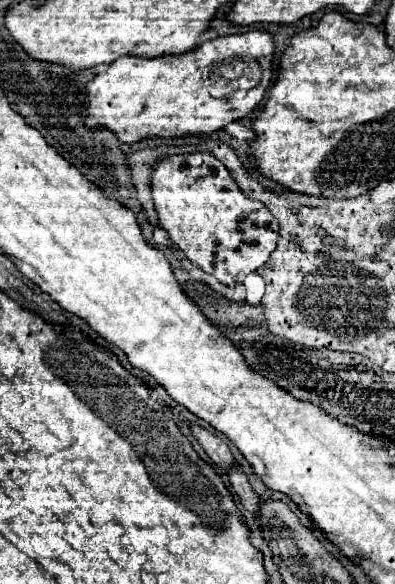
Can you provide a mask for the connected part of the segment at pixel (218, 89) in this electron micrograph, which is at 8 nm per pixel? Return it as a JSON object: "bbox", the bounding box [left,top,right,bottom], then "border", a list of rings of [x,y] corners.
{"bbox":[85,30,273,142],"border":[[[251,30],[199,44],[193,52],[161,58],[123,56],[87,84],[85,126],[107,128],[121,142],[201,136],[245,118],[271,86],[273,36]]]}

